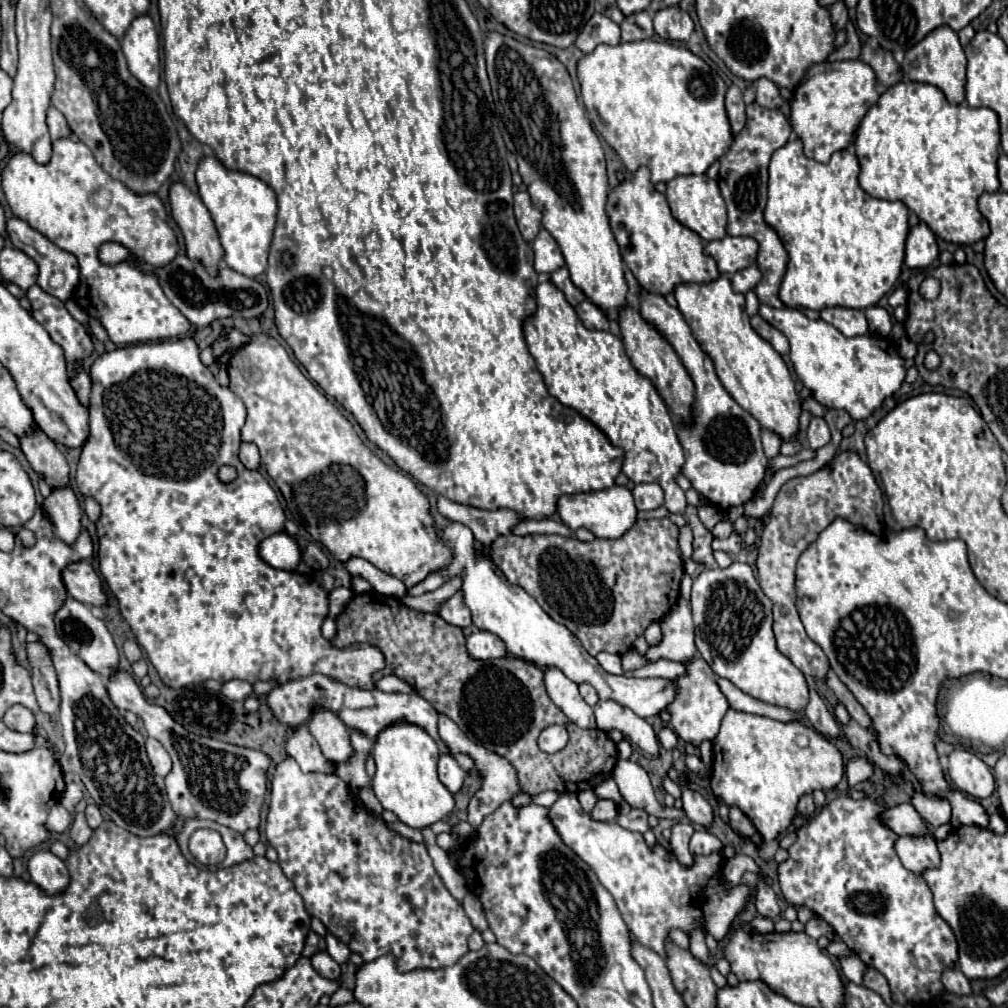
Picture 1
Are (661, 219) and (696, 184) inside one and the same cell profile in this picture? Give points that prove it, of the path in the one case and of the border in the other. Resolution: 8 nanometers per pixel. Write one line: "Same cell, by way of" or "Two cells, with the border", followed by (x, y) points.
Two cells, with the border (664, 194), (673, 217), (681, 225), (685, 225), (691, 231), (695, 231), (701, 239), (704, 239), (705, 243)

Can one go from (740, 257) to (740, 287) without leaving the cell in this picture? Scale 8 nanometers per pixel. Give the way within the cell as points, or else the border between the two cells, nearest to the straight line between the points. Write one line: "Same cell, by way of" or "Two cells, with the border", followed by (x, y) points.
Two cells, with the border (728, 276), (733, 275), (733, 273), (736, 273), (741, 269), (746, 269), (747, 267), (751, 267), (751, 265), (756, 264)

